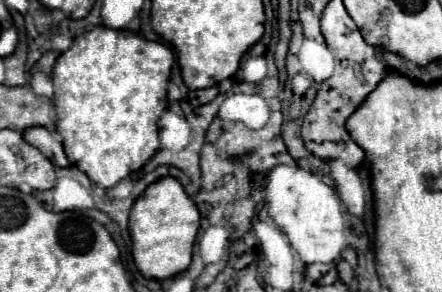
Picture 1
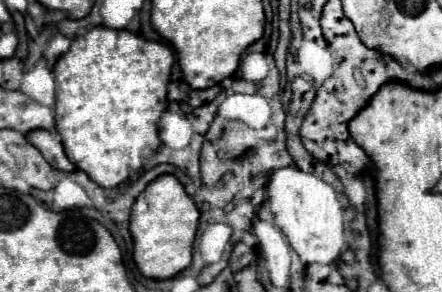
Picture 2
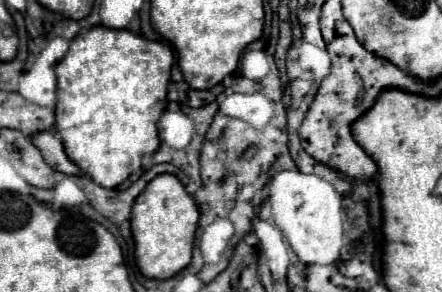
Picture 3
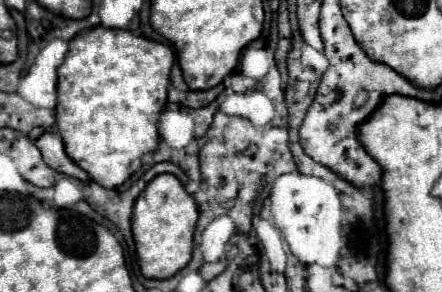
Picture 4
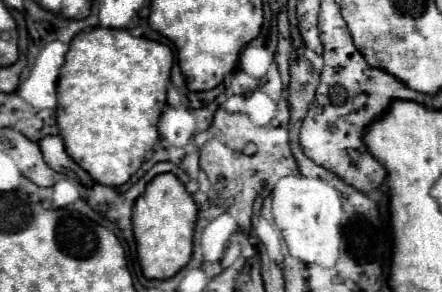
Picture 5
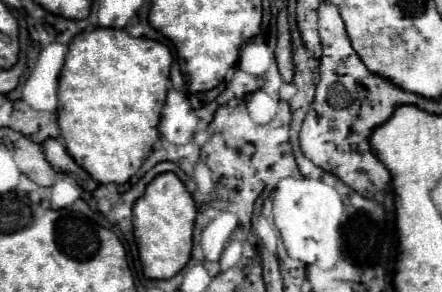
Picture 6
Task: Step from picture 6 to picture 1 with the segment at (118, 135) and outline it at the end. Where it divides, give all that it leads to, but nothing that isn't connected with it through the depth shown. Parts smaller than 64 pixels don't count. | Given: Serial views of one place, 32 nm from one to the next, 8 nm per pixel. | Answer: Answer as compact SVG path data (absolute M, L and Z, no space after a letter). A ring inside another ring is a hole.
M94 26L92 30L76 36L70 50L58 56L52 70L56 130L62 136L68 160L86 172L94 184L102 188L116 186L132 172L138 172L160 148L158 120L168 106L166 86L174 61L175 55L168 44L150 42L128 30L114 30L106 26Z

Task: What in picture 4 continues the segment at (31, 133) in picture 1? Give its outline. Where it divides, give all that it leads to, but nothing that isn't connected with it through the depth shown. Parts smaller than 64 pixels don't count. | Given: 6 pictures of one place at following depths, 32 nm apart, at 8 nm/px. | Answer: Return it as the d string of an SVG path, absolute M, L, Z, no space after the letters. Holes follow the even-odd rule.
M46 132L44 136L40 136L40 138L36 140L36 146L40 148L40 152L42 152L42 156L44 156L44 162L46 162L50 168L54 168L56 172L64 172L64 174L74 176L74 178L78 178L78 180L82 180L82 182L88 182L88 180L90 180L88 174L86 174L82 168L78 168L78 166L66 156L62 138L60 138L58 134Z

